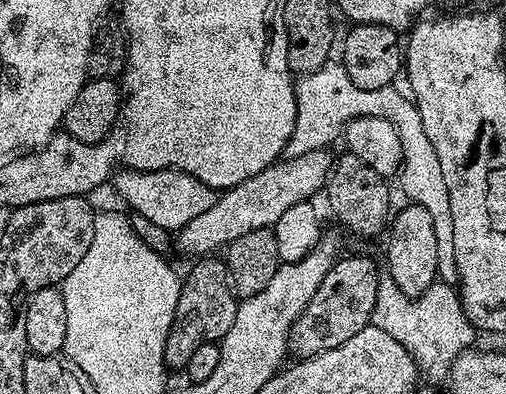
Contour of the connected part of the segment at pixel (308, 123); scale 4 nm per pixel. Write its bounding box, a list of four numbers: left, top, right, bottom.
[286,57,458,286]

